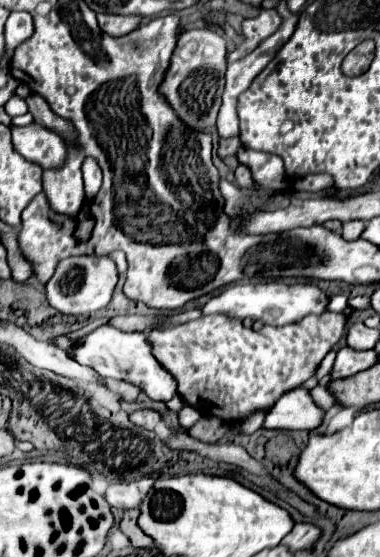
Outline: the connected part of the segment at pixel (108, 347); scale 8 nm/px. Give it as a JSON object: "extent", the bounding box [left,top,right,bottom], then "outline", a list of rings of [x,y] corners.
{"extent":[74,326,178,402],"outline":[[[98,326],[94,332],[80,338],[80,346],[74,350],[74,360],[82,366],[94,368],[100,376],[118,378],[130,384],[136,384],[142,388],[144,394],[148,394],[152,400],[168,402],[178,392],[178,384],[174,376],[158,364],[158,360],[152,354],[152,344],[146,338],[146,332],[120,332],[112,326]]]}

